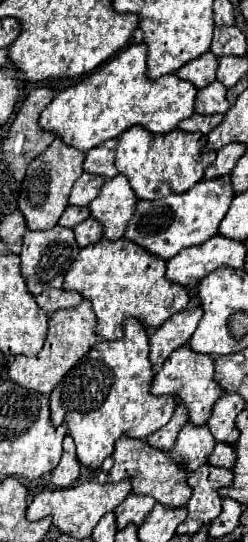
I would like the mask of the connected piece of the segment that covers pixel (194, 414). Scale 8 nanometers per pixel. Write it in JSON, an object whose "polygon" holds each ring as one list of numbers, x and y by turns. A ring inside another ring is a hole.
{"polygon":[[183,345,181,349,173,351,167,357,167,361,155,371,155,377,153,377,149,391,159,397,161,395,177,397,189,411,189,423,205,425,215,399,219,399,223,393,219,387,215,387,213,371,215,371,215,367,213,367,213,359,209,355,197,355,195,351,189,351,187,345]]}

